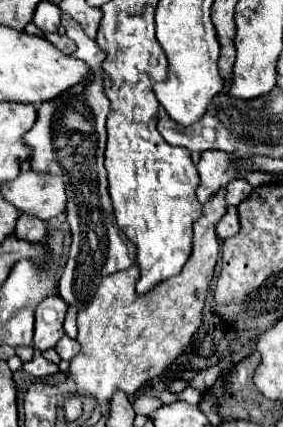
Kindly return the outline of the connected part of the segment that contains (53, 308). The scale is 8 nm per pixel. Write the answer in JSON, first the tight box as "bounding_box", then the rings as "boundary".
{"bounding_box":[34,297,68,351],"boundary":[[[50,297],[38,307],[36,327],[34,327],[36,349],[46,351],[64,337],[62,323],[64,323],[66,311],[68,311],[68,305],[62,301],[62,297]]]}

